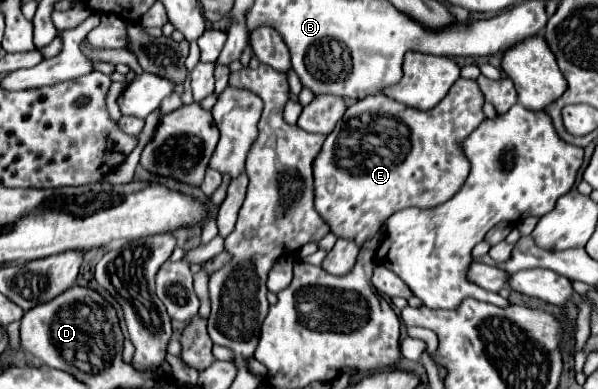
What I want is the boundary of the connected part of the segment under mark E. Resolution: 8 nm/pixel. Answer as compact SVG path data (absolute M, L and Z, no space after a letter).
M459 78L447 96L433 110L415 110L383 94L365 96L345 110L341 122L325 138L323 150L313 164L315 172L315 206L337 238L349 238L363 246L385 224L389 216L403 208L431 208L449 200L469 174L469 160L463 152L463 140L485 120L483 94L475 80Z

